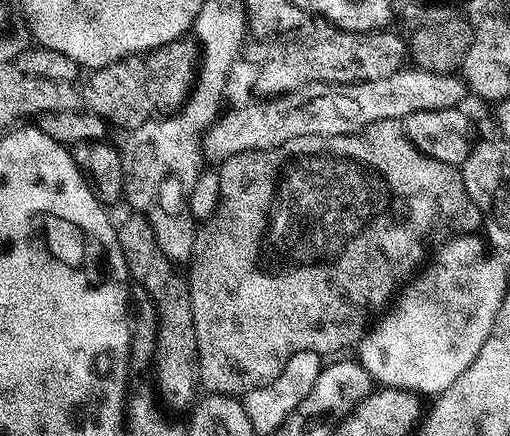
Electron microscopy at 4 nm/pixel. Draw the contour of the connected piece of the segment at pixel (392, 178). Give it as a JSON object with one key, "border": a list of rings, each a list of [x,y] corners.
{"border":[[[380,120],[368,124],[362,132],[352,136],[291,138],[291,142],[283,142],[283,146],[275,146],[271,150],[235,154],[220,161],[219,171],[219,206],[210,220],[198,227],[193,257],[187,261],[191,314],[195,318],[195,338],[199,350],[199,384],[206,393],[218,396],[241,398],[246,392],[267,386],[267,382],[275,382],[283,366],[287,366],[291,354],[299,354],[303,350],[319,353],[349,350],[360,345],[374,321],[390,307],[391,298],[396,297],[413,279],[423,262],[430,259],[434,249],[450,237],[474,235],[483,224],[479,206],[471,194],[467,194],[460,171],[454,165],[439,162],[414,148],[400,120]]]}

